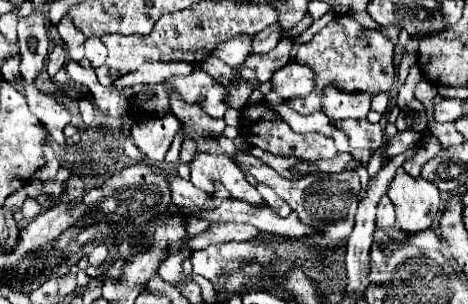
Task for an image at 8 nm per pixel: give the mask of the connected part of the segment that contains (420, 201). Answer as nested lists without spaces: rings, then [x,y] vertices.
[[[402,168],[390,184],[388,198],[396,208],[396,224],[406,232],[428,230],[440,208],[440,192],[424,178],[412,178]]]

